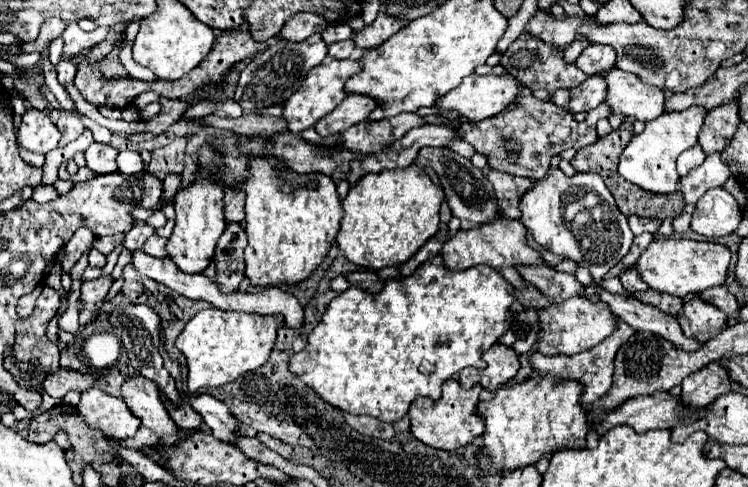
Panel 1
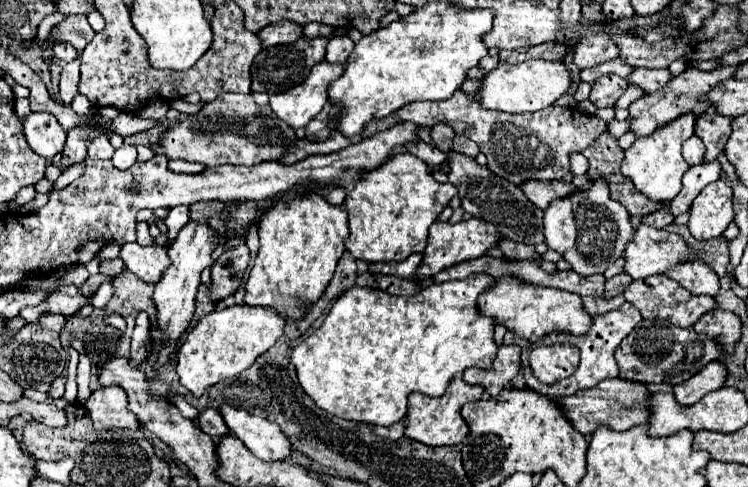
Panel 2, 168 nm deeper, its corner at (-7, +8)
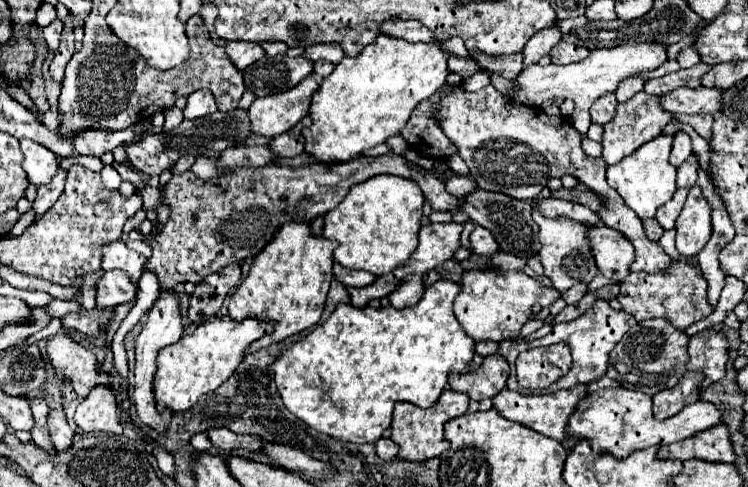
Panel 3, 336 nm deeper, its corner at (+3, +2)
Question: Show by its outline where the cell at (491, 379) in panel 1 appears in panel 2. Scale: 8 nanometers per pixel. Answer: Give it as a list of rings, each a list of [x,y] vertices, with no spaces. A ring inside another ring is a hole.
[[[500,346],[494,358],[494,366],[490,372],[480,372],[480,368],[468,368],[464,372],[464,380],[470,384],[482,384],[490,396],[496,396],[502,388],[506,388],[512,378],[520,370],[520,346]]]

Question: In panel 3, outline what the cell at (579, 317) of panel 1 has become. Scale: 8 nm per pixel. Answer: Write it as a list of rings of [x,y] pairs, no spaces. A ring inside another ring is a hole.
[[[466,270],[460,280],[460,294],[454,298],[454,314],[474,340],[514,340],[520,334],[520,328],[532,318],[532,306],[546,308],[559,297],[561,294],[555,288],[544,286],[540,280],[534,280],[520,270]]]

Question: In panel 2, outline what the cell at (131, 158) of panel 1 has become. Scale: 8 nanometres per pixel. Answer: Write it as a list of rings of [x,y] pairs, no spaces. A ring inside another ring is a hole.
[[[122,144],[112,156],[112,164],[116,168],[128,168],[134,162],[136,162],[136,146],[132,144]]]

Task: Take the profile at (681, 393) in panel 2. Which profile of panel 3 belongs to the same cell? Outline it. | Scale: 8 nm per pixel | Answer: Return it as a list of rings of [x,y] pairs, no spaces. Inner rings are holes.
[[[686,372],[682,382],[678,382],[672,390],[664,390],[656,396],[652,396],[654,400],[654,406],[652,406],[652,412],[658,420],[666,420],[670,416],[674,416],[676,412],[680,412],[684,406],[688,404],[694,404],[698,400],[698,386],[700,382],[704,380],[702,374],[696,374],[696,372]]]

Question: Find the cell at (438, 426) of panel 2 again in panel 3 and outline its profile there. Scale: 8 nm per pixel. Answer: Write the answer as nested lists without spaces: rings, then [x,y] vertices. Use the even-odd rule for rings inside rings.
[[[446,390],[438,404],[434,408],[418,408],[414,404],[406,404],[406,402],[398,402],[394,406],[394,418],[392,418],[392,442],[396,442],[400,446],[400,460],[408,460],[408,462],[424,462],[430,458],[440,456],[442,452],[448,450],[448,442],[444,442],[444,424],[452,418],[462,416],[468,410],[468,396],[454,392],[454,390]]]

